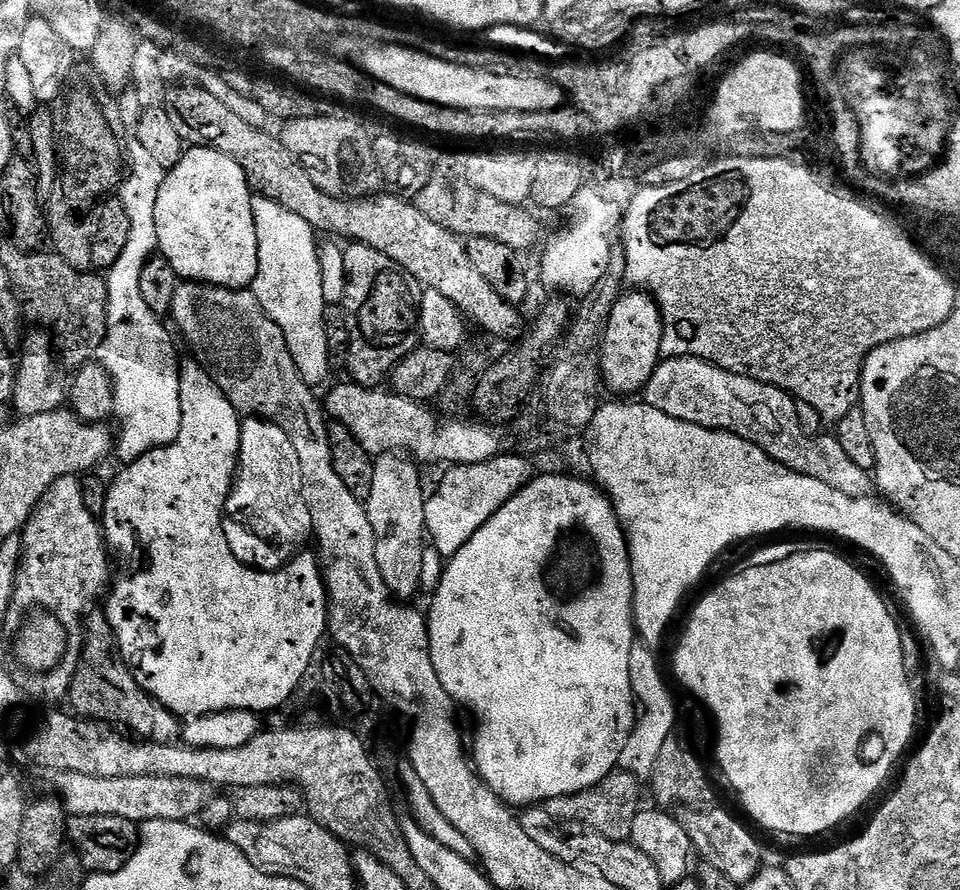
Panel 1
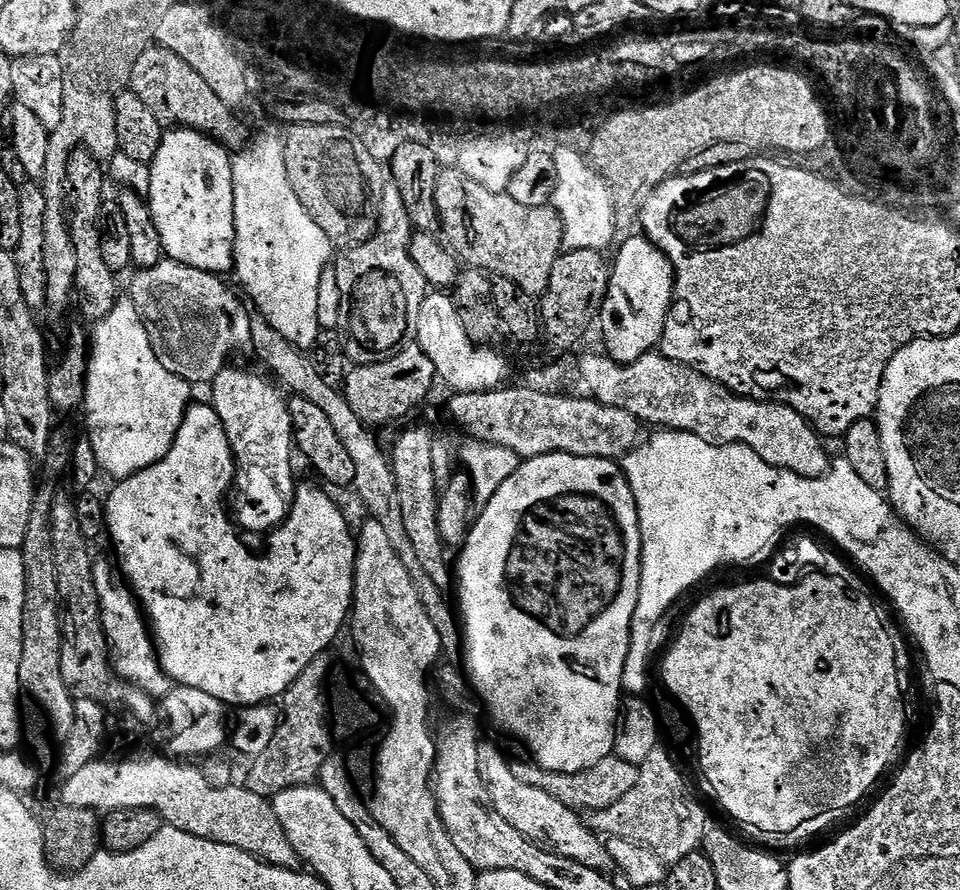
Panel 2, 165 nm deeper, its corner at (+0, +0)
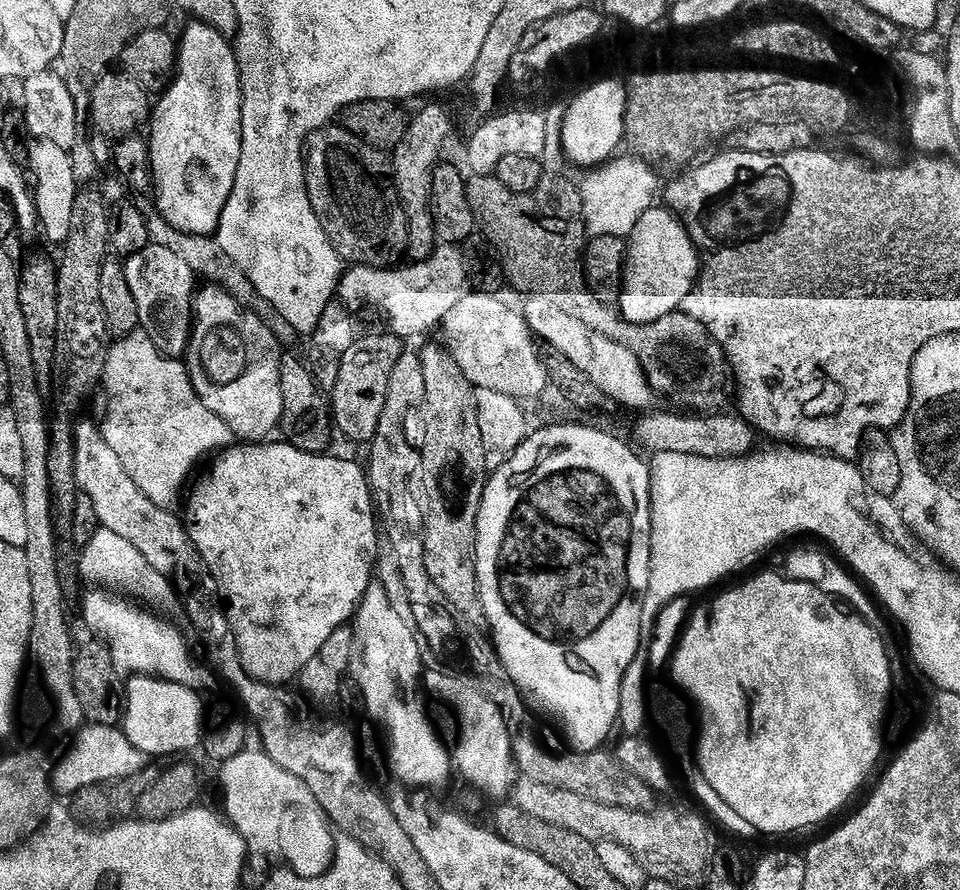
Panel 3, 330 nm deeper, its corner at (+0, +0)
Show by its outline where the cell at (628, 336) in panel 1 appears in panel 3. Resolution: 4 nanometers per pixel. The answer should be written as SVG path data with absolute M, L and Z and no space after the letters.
M664 206L648 208L626 240L624 279L618 297L620 315L631 324L649 324L683 309L684 299L695 288L701 267L688 231L675 215Z

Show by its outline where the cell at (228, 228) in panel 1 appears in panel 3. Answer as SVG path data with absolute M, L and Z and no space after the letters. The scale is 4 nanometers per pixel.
M199 22L189 23L184 37L178 40L176 75L150 112L150 151L152 153L152 183L155 211L174 230L194 236L215 237L220 229L222 210L234 190L238 162L242 158L242 96L240 71L233 45L227 37Z

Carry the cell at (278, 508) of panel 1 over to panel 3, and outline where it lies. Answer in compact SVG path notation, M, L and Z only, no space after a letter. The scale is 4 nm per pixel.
M208 286L197 291L194 297L194 327L188 342L186 363L188 376L200 401L211 412L218 414L226 426L230 426L233 437L244 442L264 442L272 431L280 428L282 418L282 386L280 385L280 356L282 345L261 320L250 312L239 308L225 292Z

